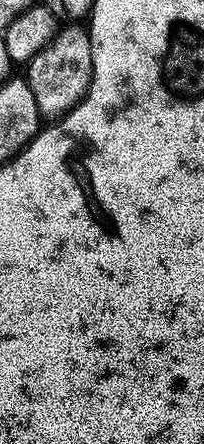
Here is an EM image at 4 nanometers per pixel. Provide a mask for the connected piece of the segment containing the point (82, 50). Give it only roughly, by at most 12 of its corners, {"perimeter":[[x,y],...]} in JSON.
{"perimeter":[[65,24],[27,64],[42,119],[81,103],[93,79],[88,29]]}

